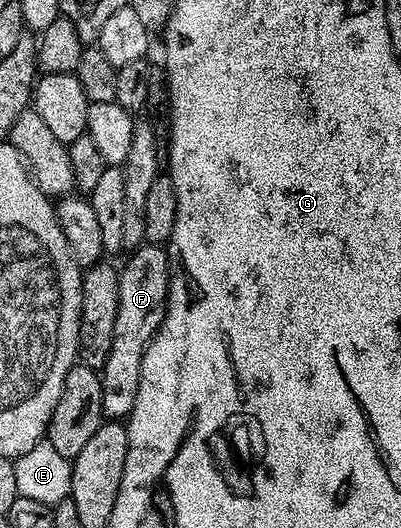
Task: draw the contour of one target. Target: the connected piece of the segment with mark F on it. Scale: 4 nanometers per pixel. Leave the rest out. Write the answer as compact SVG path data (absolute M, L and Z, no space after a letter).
M141 245L131 252L124 267L119 268L118 281L118 315L114 324L114 339L110 346L109 357L105 361L103 370L99 372L102 385L102 405L104 414L109 420L120 421L134 409L134 400L138 398L138 383L142 377L142 357L146 353L148 343L164 324L164 314L168 308L168 252L160 245Z

